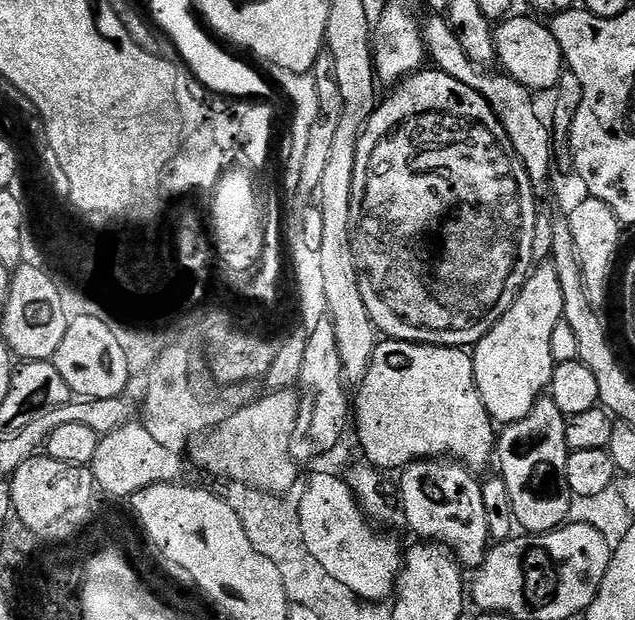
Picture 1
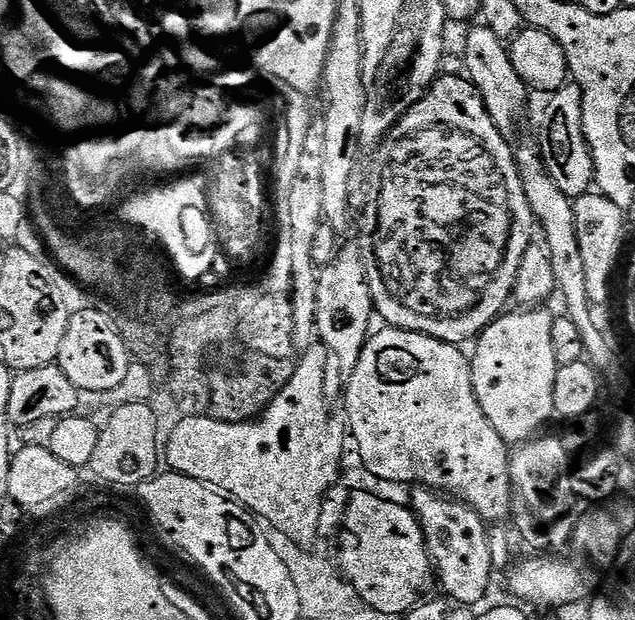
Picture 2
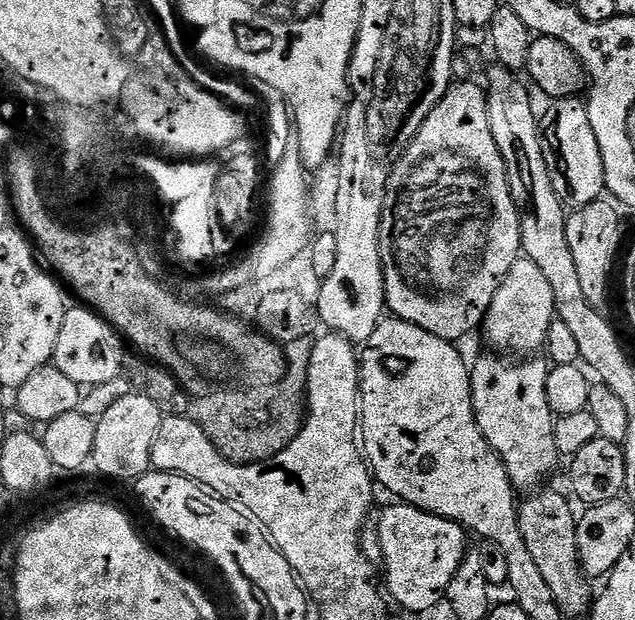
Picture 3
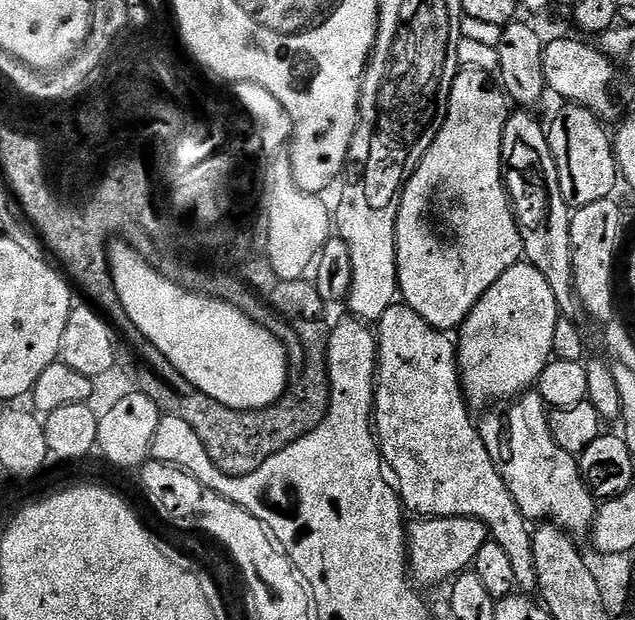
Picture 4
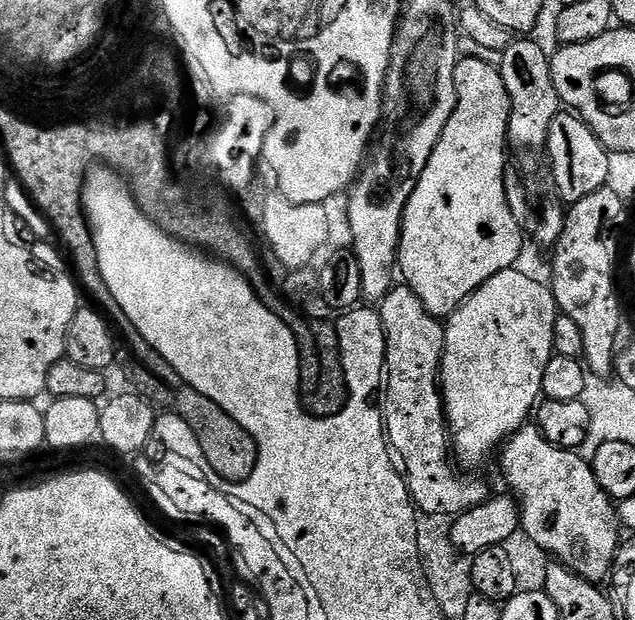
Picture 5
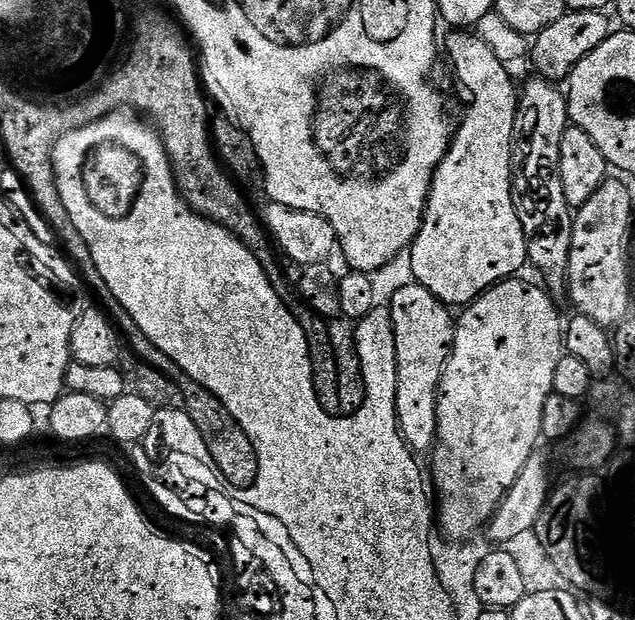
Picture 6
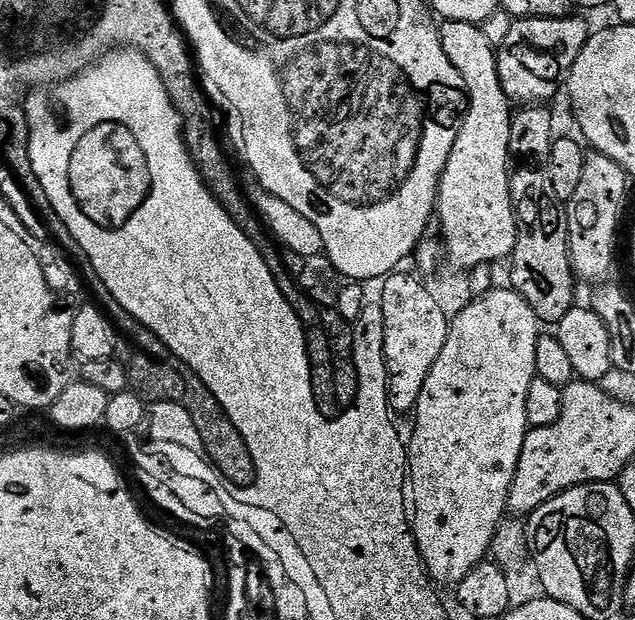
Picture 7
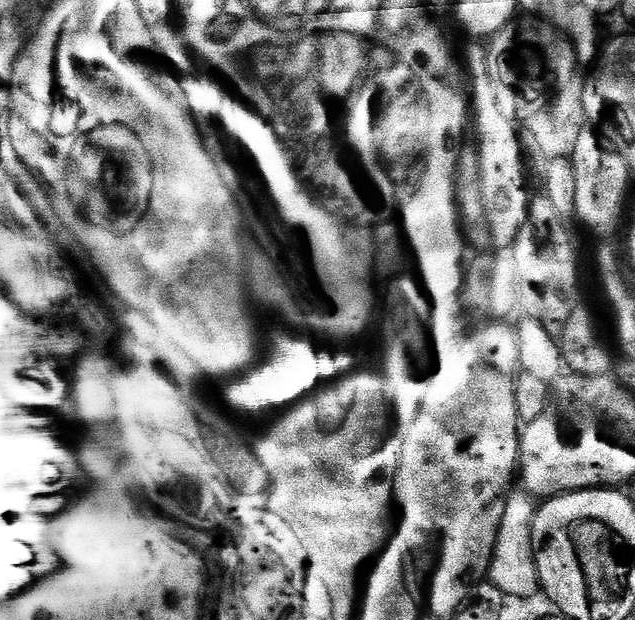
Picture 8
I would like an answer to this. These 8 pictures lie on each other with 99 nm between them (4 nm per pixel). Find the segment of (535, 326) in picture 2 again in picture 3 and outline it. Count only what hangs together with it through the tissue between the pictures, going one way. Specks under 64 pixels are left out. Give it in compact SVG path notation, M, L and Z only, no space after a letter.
M500 354L491 355L482 357L470 368L476 421L486 442L506 466L512 487L517 490L539 489L547 481L544 479L555 470L556 463L562 460L554 442L556 417L552 415L550 402L546 402L549 361L544 358L515 360Z

